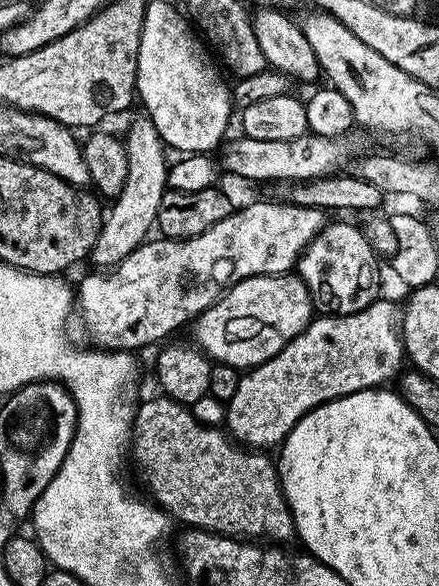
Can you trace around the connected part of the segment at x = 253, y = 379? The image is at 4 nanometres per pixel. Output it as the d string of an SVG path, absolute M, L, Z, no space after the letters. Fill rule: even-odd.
M379 298L356 314L322 314L311 319L310 325L272 358L255 364L243 375L236 394L232 394L226 404L225 427L239 445L250 450L270 450L273 444L274 447L281 445L296 422L313 408L357 392L381 389L403 368L402 308L399 305Z

